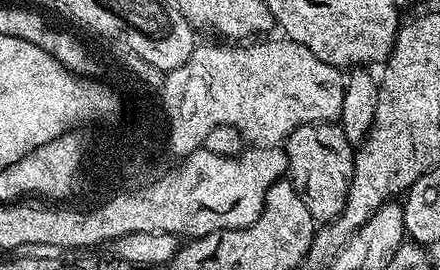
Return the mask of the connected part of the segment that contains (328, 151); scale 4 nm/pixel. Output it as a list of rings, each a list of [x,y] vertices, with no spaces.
[[[334,122],[304,124],[288,135],[284,151],[289,181],[293,182],[315,223],[333,222],[346,203],[356,157],[355,147],[344,136],[341,125]]]

